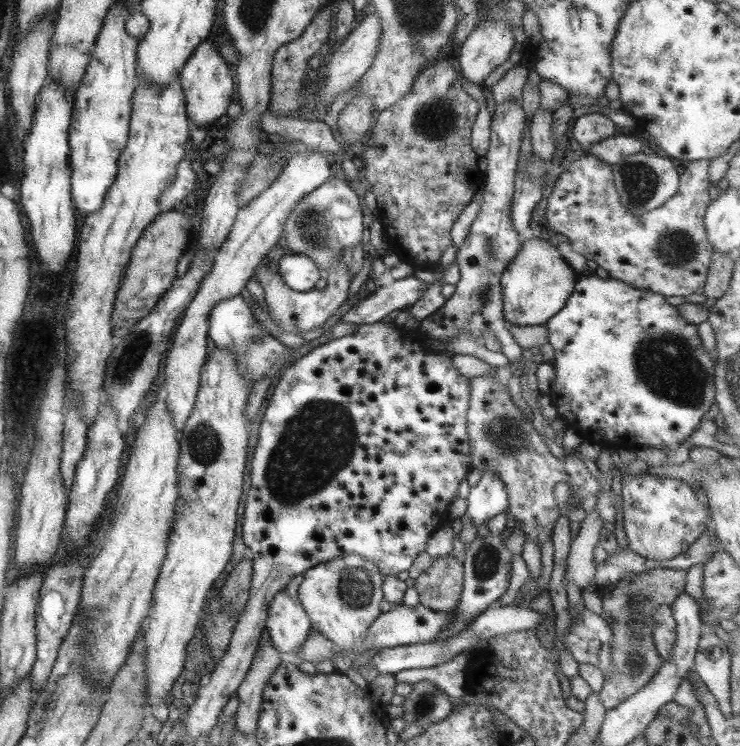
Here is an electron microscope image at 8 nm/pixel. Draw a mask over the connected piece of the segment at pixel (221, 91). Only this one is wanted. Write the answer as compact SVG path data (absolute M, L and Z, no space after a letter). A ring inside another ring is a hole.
M203 40L193 51L178 75L185 98L185 112L192 127L211 127L217 120L225 119L226 108L231 104L233 82L227 64L214 49L211 40Z

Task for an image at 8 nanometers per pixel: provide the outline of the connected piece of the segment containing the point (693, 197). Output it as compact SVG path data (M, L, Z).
M585 152L585 155L581 155L580 158L571 162L567 169L563 171L557 181L553 185L553 189L547 198L547 211L544 214L549 228L557 233L561 234L567 238L567 242L571 246L571 250L578 252L581 256L585 257L586 260L593 260L597 266L603 268L607 271L608 276L611 279L615 279L621 282L625 282L629 286L635 287L637 289L651 291L655 294L661 294L661 296L687 296L693 293L699 293L704 287L704 282L707 280L707 271L709 270L709 265L711 264L713 258L713 250L707 236L705 236L705 226L703 226L703 215L705 215L706 209L710 206L711 200L707 196L707 189L709 186L709 180L707 175L707 169L710 160L697 160L689 162L685 167L684 171L680 174L678 189L675 194L663 202L659 208L655 208L646 214L641 214L641 216L635 216L631 212L627 212L625 208L621 207L621 202L619 202L619 196L617 191L613 186L613 174L611 170L611 165L595 158L591 153Z

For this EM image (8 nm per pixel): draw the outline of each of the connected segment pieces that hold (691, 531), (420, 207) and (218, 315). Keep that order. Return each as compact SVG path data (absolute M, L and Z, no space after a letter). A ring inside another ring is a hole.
M623 474L621 478L621 498L622 498L622 528L625 536L627 537L628 548L635 552L638 556L643 557L644 559L651 560L669 560L682 554L687 550L687 548L699 538L699 536L704 532L704 529L708 524L711 524L708 514L708 508L703 506L695 496L695 493L687 486L688 484L683 483L681 480L675 480L671 478L663 477L653 477L653 476L634 476Z
M453 61L432 62L415 77L407 94L395 104L375 113L371 138L357 162L365 166L365 181L375 196L377 218L382 226L388 248L398 260L415 270L434 269L442 252L451 244L449 232L453 222L484 184L477 167L470 134L477 114L477 101L463 90L463 78L457 78Z
M239 294L231 296L231 298L225 298L225 300L219 300L211 308L207 323L209 323L207 336L210 345L231 350L237 356L237 372L239 372L239 376L245 376L251 385L253 382L261 380L263 376L265 378L273 378L283 364L289 362L291 349L277 341L264 329L261 329L257 325L257 321L253 321L249 306L243 302Z

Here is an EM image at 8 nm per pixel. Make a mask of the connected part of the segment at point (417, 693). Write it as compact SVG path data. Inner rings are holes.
M428 681L416 683L411 692L403 696L402 717L404 724L415 723L427 728L451 712L451 704L441 688Z

